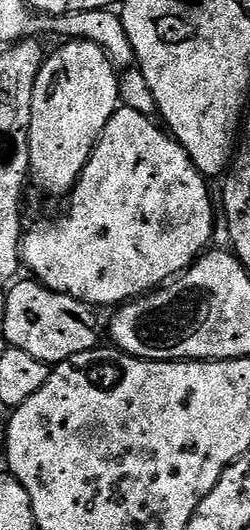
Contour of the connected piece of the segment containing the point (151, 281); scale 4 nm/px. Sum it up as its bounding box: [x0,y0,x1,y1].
[22,107,216,307]

